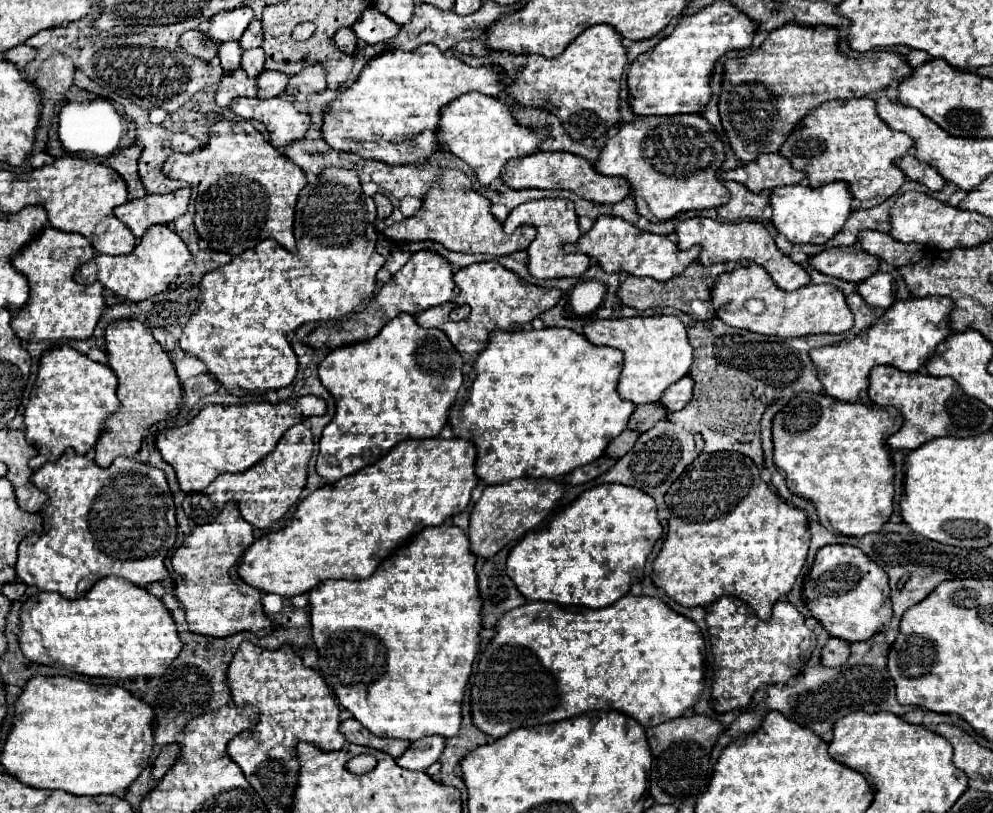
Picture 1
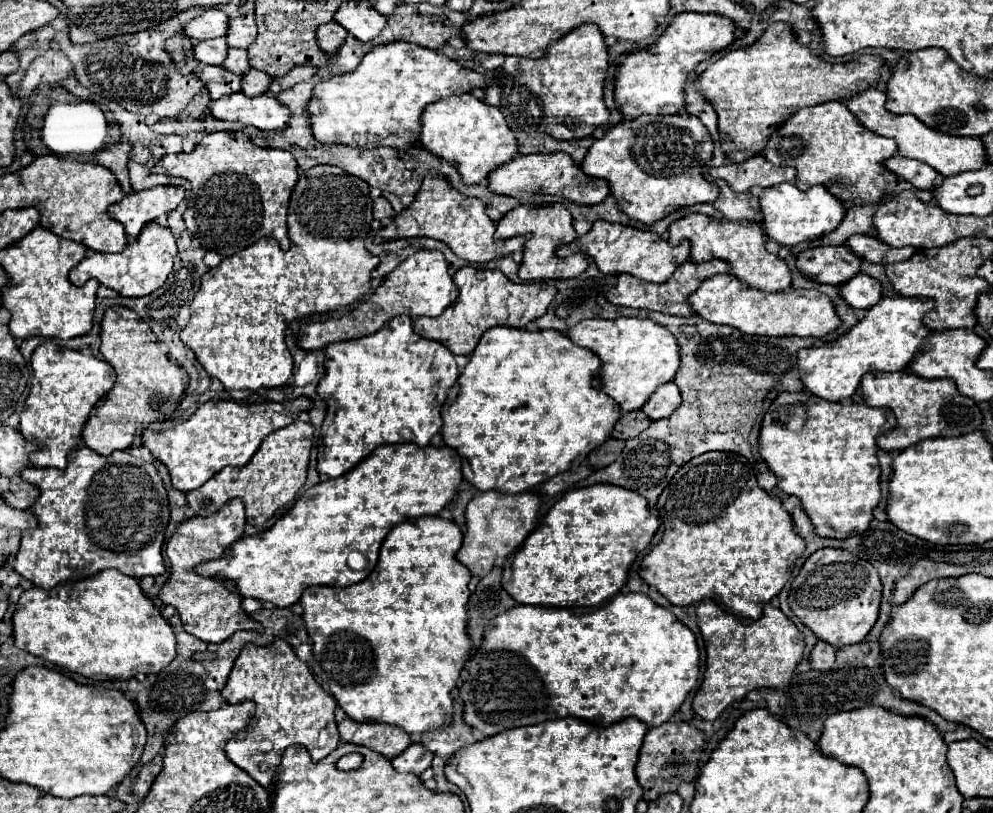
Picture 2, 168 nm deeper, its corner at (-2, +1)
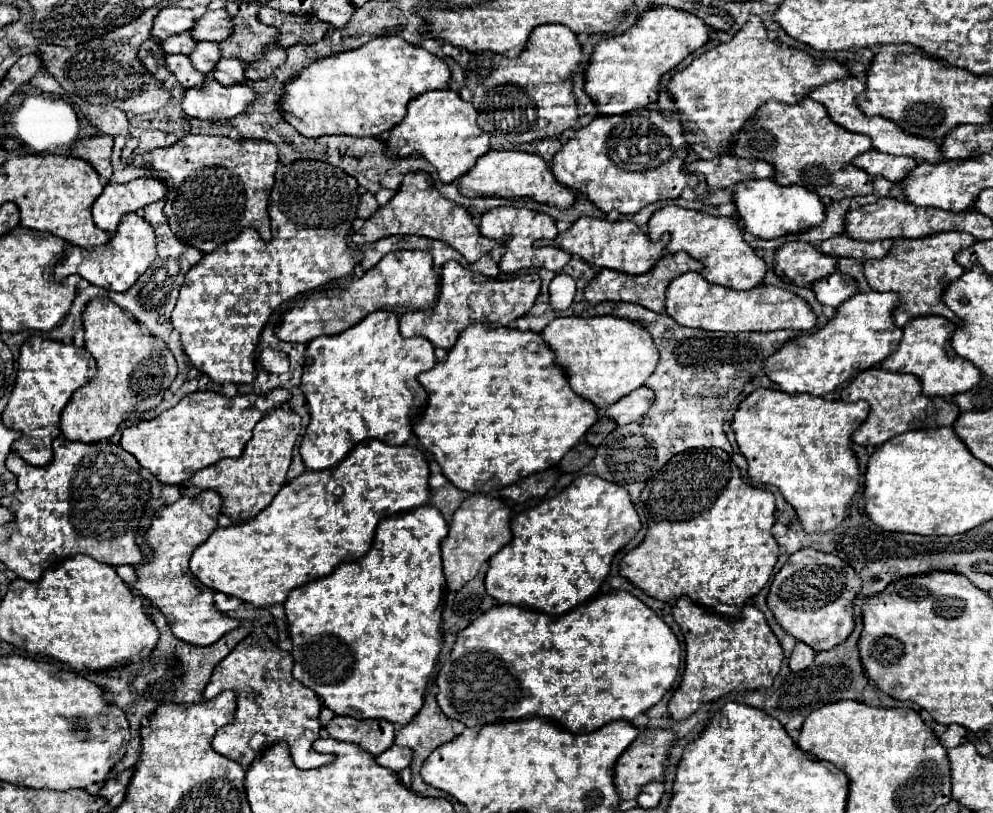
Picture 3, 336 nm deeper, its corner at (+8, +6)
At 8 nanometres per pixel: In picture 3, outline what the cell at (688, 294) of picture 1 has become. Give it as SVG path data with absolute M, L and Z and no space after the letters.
M664 252L664 256L658 260L658 264L646 272L646 274L640 274L640 276L630 276L630 274L624 274L624 272L616 272L616 270L600 270L600 274L590 280L586 284L586 290L584 290L584 296L586 300L596 306L600 302L606 302L606 300L614 300L614 302L632 302L632 304L640 304L652 312L658 312L662 314L664 312L664 292L666 286L670 284L670 280L678 274L684 274L688 270L696 270L696 272L702 272L702 264L698 260L694 260L692 256L688 256L686 252L678 252L678 254L668 254Z

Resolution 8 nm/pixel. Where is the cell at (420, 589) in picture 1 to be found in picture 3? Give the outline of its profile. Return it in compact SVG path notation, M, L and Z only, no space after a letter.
M432 506L386 516L378 522L372 546L362 558L342 562L330 576L290 592L284 612L294 644L292 676L312 688L334 714L360 720L390 720L402 726L420 712L428 676L442 648L442 610L436 608L442 604L446 584L440 558L440 542L446 534L446 520Z

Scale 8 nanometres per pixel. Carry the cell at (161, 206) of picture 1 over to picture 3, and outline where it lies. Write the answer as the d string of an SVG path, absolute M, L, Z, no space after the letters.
M136 178L126 184L108 182L92 206L94 222L104 232L116 232L120 218L136 212L166 194L166 186L156 178Z

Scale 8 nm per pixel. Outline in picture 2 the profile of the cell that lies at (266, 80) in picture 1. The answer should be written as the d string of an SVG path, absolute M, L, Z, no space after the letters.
M250 69L244 77L242 77L242 93L248 97L260 97L268 93L268 85L272 83L272 77L268 73Z

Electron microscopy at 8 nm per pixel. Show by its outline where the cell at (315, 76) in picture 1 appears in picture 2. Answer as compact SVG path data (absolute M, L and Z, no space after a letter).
M300 65L300 67L294 67L286 77L280 77L280 79L274 79L274 83L270 85L270 93L276 97L278 93L286 91L286 89L292 89L294 85L302 83L302 81L310 81L310 77L314 77L314 67L310 65Z

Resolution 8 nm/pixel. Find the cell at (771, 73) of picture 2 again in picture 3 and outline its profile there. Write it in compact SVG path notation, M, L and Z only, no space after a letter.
M752 16L726 44L702 52L692 64L672 76L668 92L676 102L686 142L700 158L728 154L738 130L768 100L800 102L814 86L848 76L848 68L832 58L814 58L804 50L784 48L768 40L762 20Z

